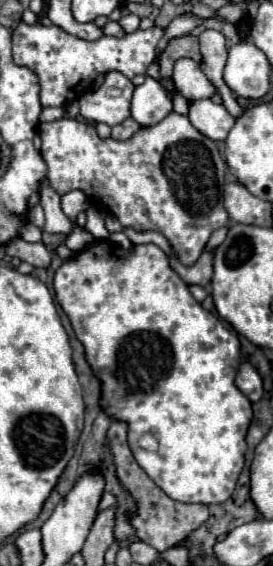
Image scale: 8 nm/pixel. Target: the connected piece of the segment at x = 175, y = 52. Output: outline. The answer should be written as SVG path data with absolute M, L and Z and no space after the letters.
M179 36L179 38L173 38L169 40L163 56L161 56L161 62L159 62L159 74L161 78L171 78L173 74L173 64L181 58L181 56L189 56L191 60L195 62L201 62L201 52L199 52L199 42L195 36Z

